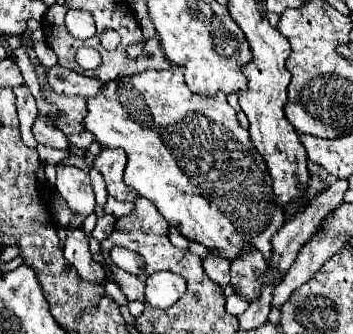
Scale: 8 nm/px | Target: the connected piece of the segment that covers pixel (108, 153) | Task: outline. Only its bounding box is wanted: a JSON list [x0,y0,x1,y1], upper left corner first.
[94,148,136,192]

